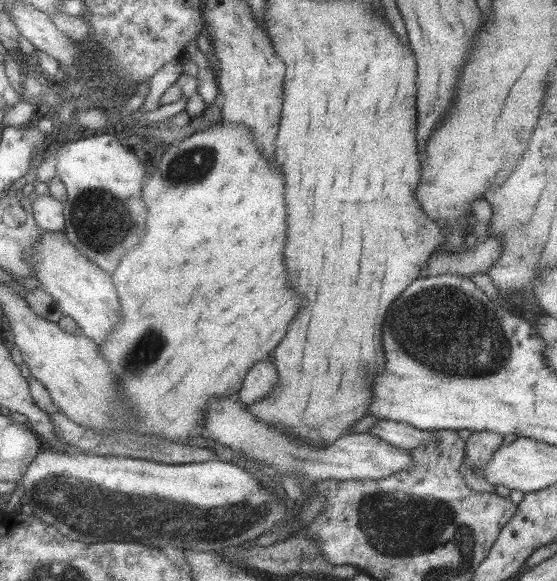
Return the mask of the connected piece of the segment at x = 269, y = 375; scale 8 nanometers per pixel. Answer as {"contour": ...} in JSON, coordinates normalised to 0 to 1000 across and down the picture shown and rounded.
{"contour":[[[461,623],[447,637],[433,673],[422,682],[440,699],[460,695],[461,688],[478,685],[490,673],[497,654],[497,633],[487,623]]]}

